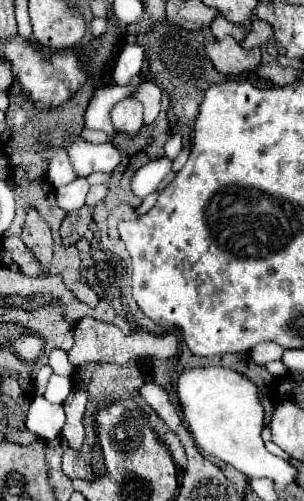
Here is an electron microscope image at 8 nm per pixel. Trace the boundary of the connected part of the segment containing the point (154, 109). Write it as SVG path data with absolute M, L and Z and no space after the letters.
M145 82L135 96L139 96L141 104L145 106L145 124L155 122L155 118L161 112L161 90L153 82Z

